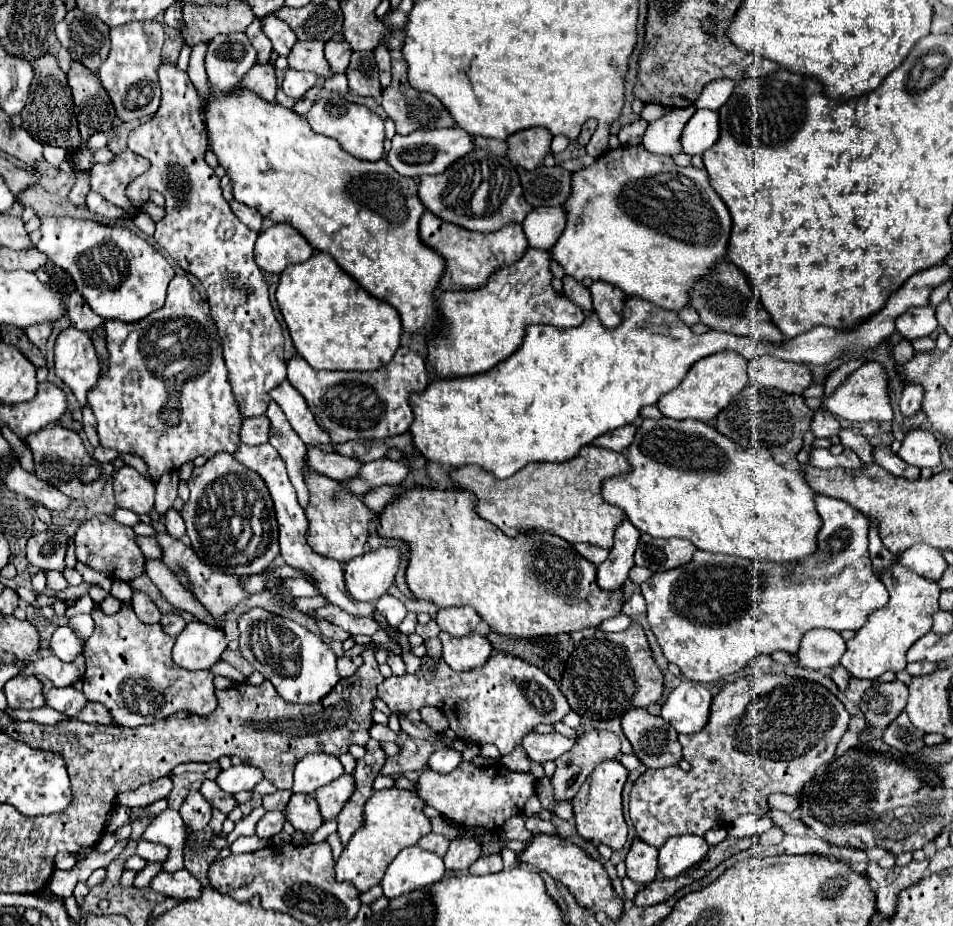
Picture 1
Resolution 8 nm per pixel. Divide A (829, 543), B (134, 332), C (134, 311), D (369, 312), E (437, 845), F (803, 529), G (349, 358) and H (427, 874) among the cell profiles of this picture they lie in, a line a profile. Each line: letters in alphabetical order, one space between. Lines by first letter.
A
B
C
D G
E
F
H

